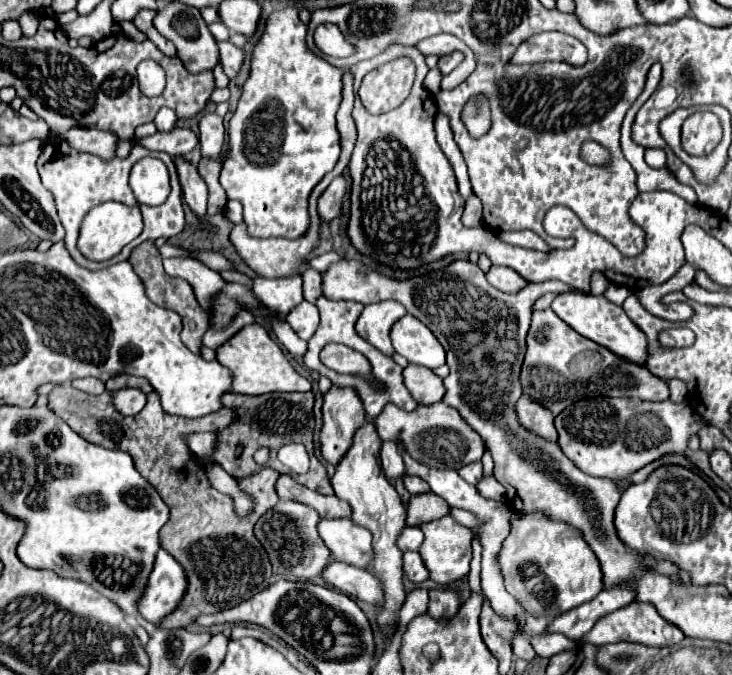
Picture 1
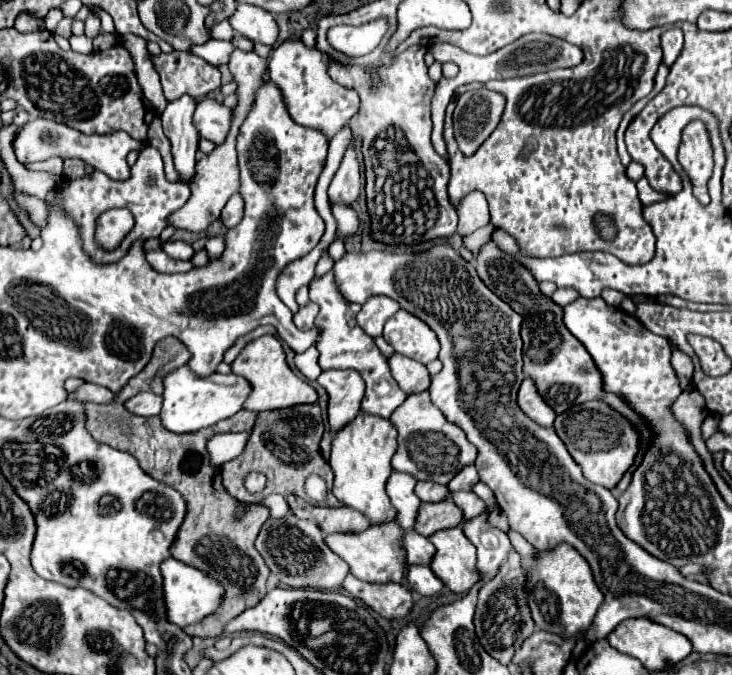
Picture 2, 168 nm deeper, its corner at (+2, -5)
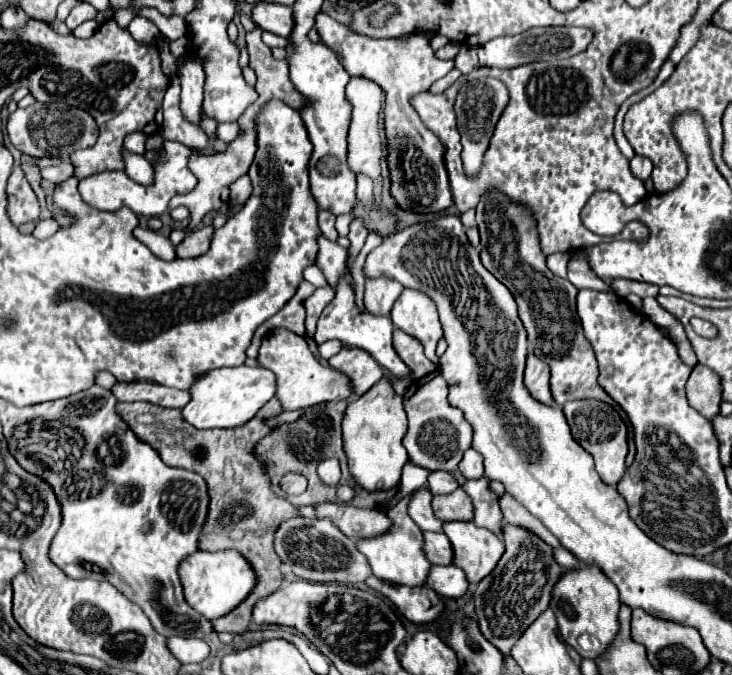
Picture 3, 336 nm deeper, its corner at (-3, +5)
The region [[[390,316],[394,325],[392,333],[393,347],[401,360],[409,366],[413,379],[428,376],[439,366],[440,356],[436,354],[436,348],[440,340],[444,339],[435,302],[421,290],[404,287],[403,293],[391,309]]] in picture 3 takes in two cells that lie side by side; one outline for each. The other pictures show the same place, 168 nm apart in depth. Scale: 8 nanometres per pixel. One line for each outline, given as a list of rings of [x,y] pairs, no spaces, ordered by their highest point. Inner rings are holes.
[[[404,287],[403,293],[391,309],[390,316],[394,328],[400,328],[423,343],[427,358],[438,368],[440,356],[436,354],[436,348],[440,340],[444,339],[444,334],[432,298],[421,290]]]
[[[394,328],[392,343],[401,360],[409,366],[412,374],[414,374],[413,379],[424,378],[433,371],[436,371],[437,367],[427,358],[423,343],[418,338],[407,335],[400,328]]]

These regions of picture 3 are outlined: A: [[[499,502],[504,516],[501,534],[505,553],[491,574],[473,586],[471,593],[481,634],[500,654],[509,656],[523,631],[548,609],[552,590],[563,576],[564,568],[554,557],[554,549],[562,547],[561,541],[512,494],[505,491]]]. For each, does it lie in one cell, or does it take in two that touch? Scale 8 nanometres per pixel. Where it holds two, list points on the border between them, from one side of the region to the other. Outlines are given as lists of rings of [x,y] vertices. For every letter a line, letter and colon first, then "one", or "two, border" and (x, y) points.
A: two, border (504, 523), (507, 522), (526, 527), (553, 549)

